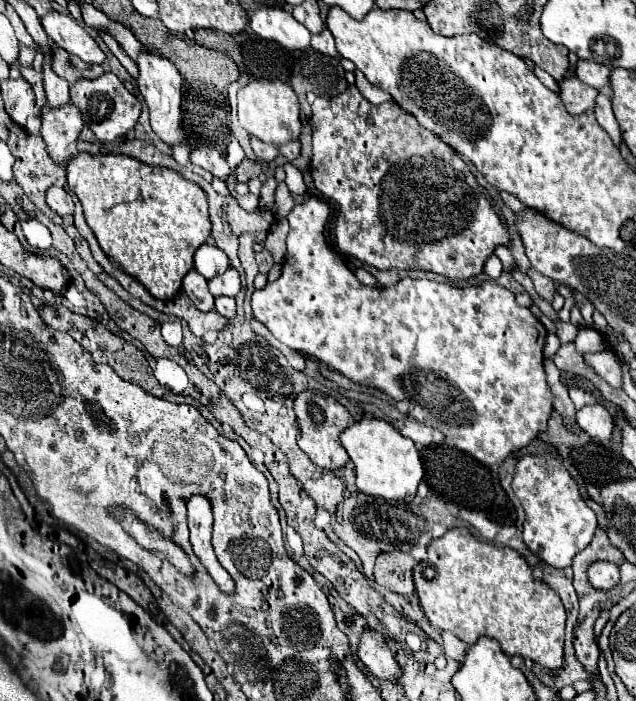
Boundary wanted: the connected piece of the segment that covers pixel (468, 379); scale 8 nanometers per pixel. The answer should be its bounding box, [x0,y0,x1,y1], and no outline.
[254,196,552,468]

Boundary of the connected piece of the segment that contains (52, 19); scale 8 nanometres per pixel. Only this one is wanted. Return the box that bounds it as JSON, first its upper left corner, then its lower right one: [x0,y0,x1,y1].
[40,12,104,64]

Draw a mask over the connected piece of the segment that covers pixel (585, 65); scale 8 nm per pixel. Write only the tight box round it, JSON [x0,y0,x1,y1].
[576,60,610,90]

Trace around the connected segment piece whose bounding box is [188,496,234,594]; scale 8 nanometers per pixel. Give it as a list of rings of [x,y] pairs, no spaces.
[[[192,496],[188,502],[188,526],[190,526],[190,542],[194,548],[194,554],[200,558],[200,562],[206,566],[210,576],[220,584],[222,592],[232,594],[234,582],[228,576],[228,572],[218,564],[214,558],[210,536],[212,536],[212,508],[204,496]]]

